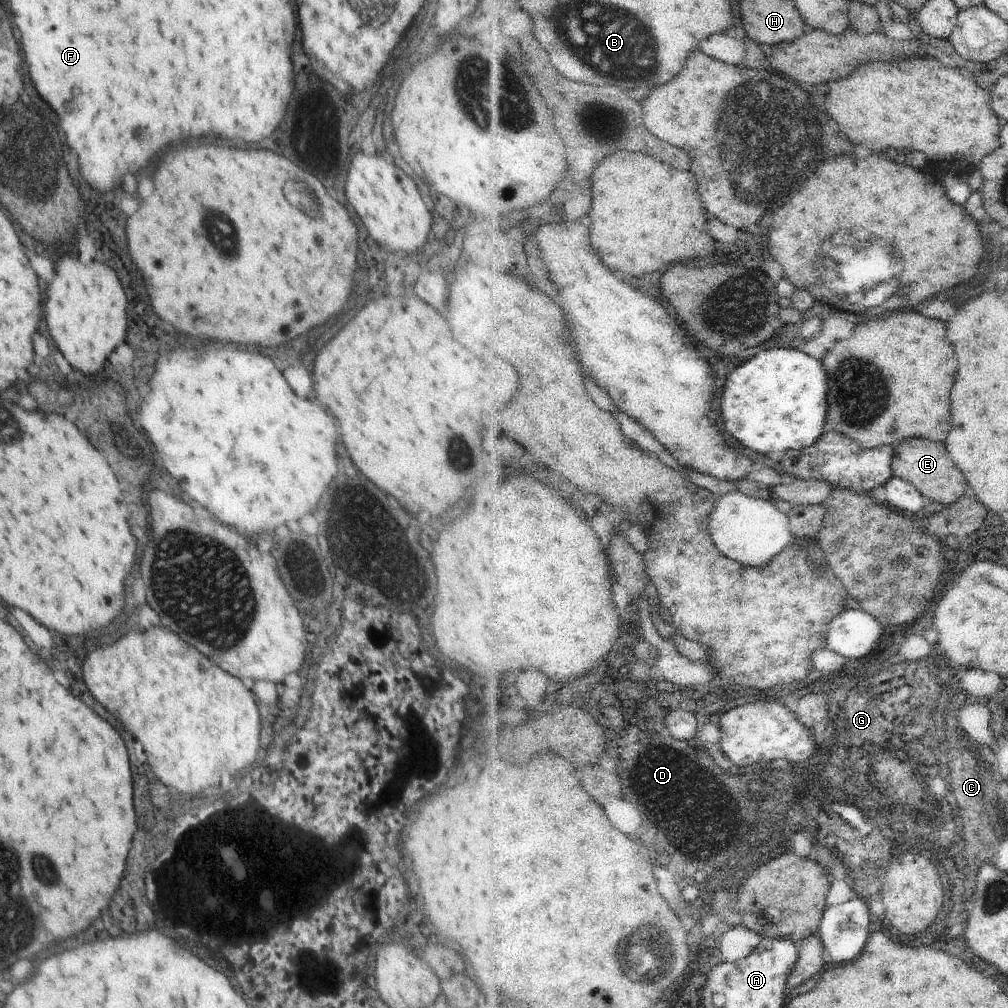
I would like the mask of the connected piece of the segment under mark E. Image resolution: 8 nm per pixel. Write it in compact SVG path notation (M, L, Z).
M911 438L904 441L896 451L895 474L909 480L932 501L946 506L954 505L966 490L964 473L952 462L946 444L942 441L923 438Z

